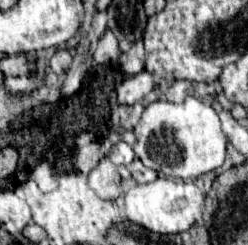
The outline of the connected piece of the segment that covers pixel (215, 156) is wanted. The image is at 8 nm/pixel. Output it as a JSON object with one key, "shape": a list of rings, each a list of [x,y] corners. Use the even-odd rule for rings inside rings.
{"shape":[[[188,96],[182,104],[172,104],[168,100],[152,102],[146,106],[134,134],[134,152],[144,166],[172,178],[198,178],[200,174],[220,168],[226,156],[228,140],[222,132],[218,112],[194,96]]]}

